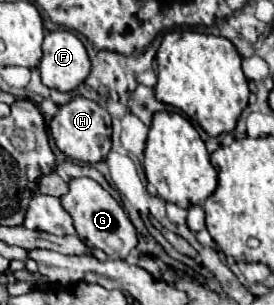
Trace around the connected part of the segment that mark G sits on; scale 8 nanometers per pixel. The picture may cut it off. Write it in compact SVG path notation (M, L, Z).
M89 178L69 180L69 194L61 198L61 204L73 216L77 234L83 240L87 240L91 246L103 250L107 256L117 254L119 258L127 258L131 250L137 246L137 228L133 226L131 218L127 216L123 206L95 180L89 180Z

